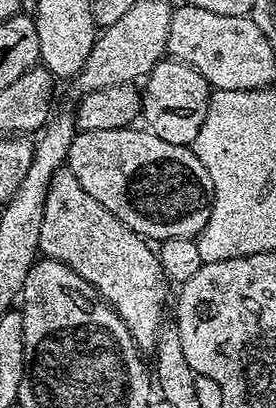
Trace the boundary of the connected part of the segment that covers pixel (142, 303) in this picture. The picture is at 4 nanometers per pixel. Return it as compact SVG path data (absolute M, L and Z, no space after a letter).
M67 166L52 175L48 187L40 231L40 252L47 259L70 266L70 270L91 284L112 305L122 322L126 322L141 353L155 353L160 329L165 323L164 307L170 304L169 276L164 272L153 245L139 232L123 224L113 212L106 210L98 198L88 194Z

